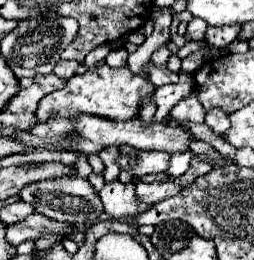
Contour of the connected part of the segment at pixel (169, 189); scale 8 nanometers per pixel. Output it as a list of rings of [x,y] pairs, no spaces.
[[[136,182],[136,200],[142,204],[156,204],[170,196],[176,196],[180,190],[182,188],[172,182],[154,182],[154,184]]]

